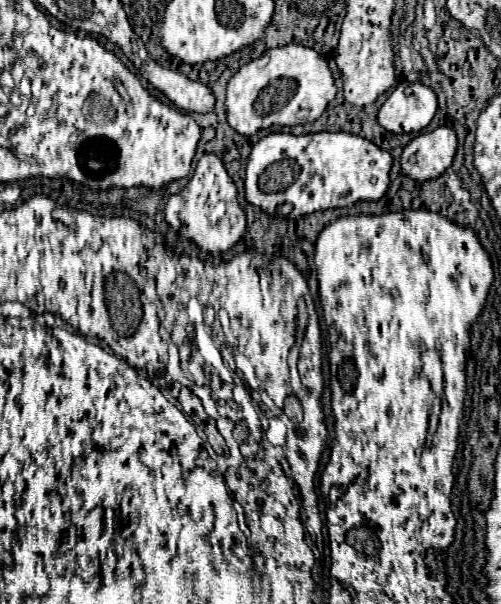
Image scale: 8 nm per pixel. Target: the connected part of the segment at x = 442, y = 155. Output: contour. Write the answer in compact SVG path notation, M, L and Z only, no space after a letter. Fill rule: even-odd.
M449 126L419 134L401 152L401 174L417 182L433 180L451 166L455 150L457 136Z

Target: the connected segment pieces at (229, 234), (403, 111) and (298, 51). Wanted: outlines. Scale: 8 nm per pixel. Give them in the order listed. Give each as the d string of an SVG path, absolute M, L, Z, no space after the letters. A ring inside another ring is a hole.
M205 154L199 160L199 164L195 168L195 174L191 176L191 180L187 184L187 192L171 196L163 214L165 214L165 222L177 234L195 242L203 252L209 252L209 254L227 252L229 248L233 248L239 242L239 238L245 232L245 212L241 210L241 206L237 202L237 188L231 182L223 162L215 154ZM219 202L223 202L225 208L227 208L225 216L219 218L215 224L211 224L209 214Z
M401 82L383 102L377 114L381 128L393 134L423 130L437 110L437 96L431 88L415 82Z
M299 44L273 48L241 66L229 80L225 98L227 122L241 136L253 136L271 126L307 124L323 114L335 92L331 70L315 50Z

